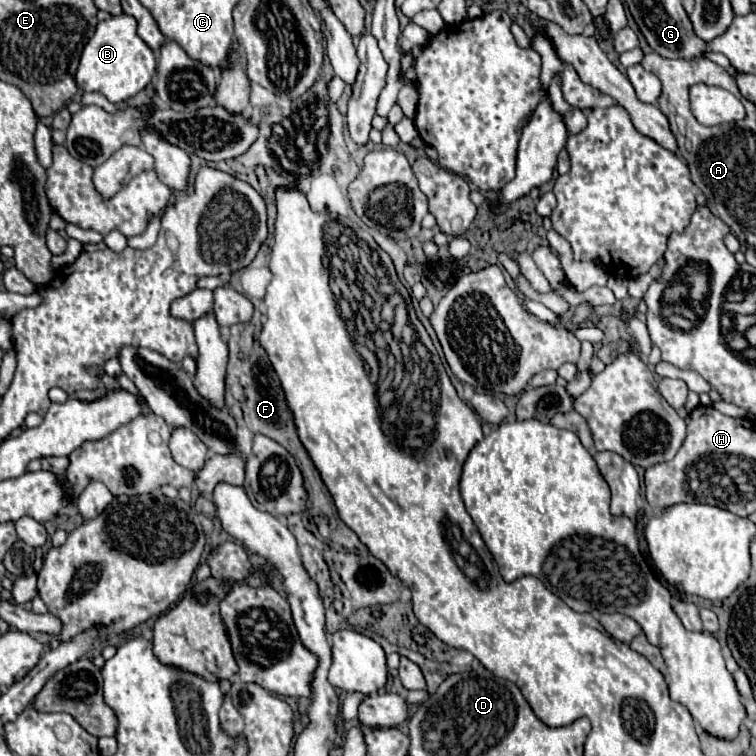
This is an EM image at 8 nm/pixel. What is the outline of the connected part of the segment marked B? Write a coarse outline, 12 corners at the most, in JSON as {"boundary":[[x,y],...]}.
{"boundary":[[131,15],[97,25],[75,81],[123,103],[155,75]]}

